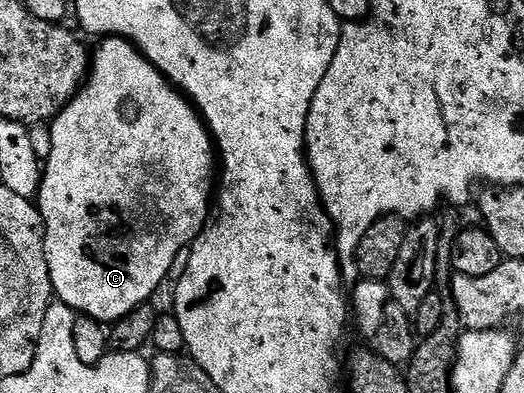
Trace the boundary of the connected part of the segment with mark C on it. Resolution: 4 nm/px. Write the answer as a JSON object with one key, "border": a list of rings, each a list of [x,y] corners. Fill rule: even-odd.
{"border":[[[105,36],[91,54],[89,73],[75,97],[52,119],[51,156],[44,159],[39,191],[39,209],[45,225],[45,255],[54,295],[68,309],[78,315],[94,318],[97,322],[112,324],[137,306],[144,306],[161,286],[161,281],[173,270],[173,265],[182,257],[186,248],[205,229],[211,218],[211,199],[215,194],[215,143],[209,129],[201,121],[196,106],[165,77],[155,64],[151,64],[140,50],[125,38]]]}

